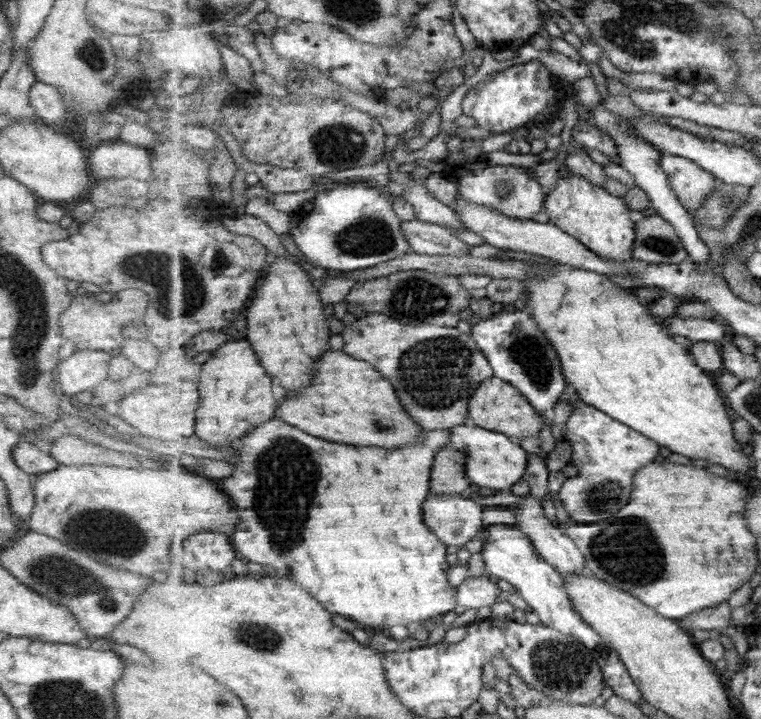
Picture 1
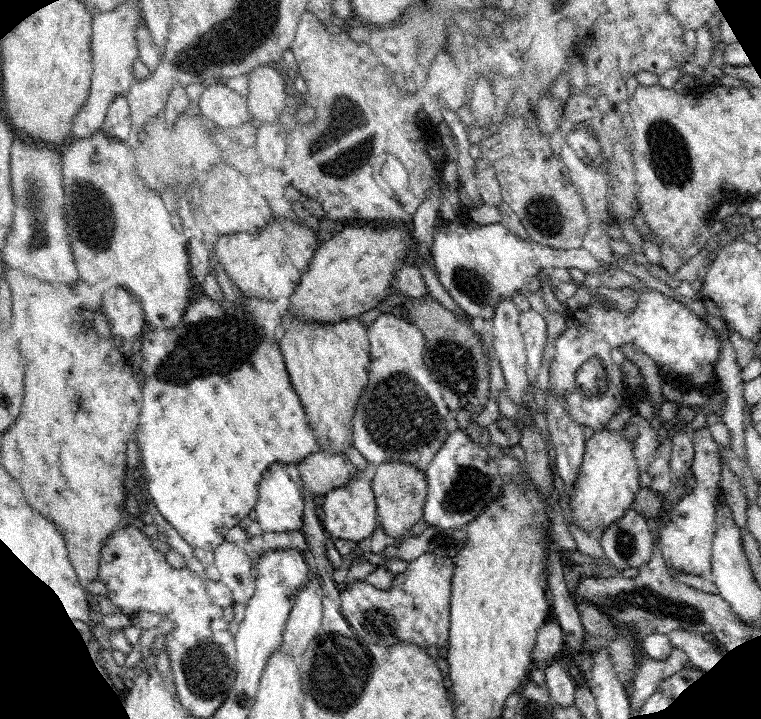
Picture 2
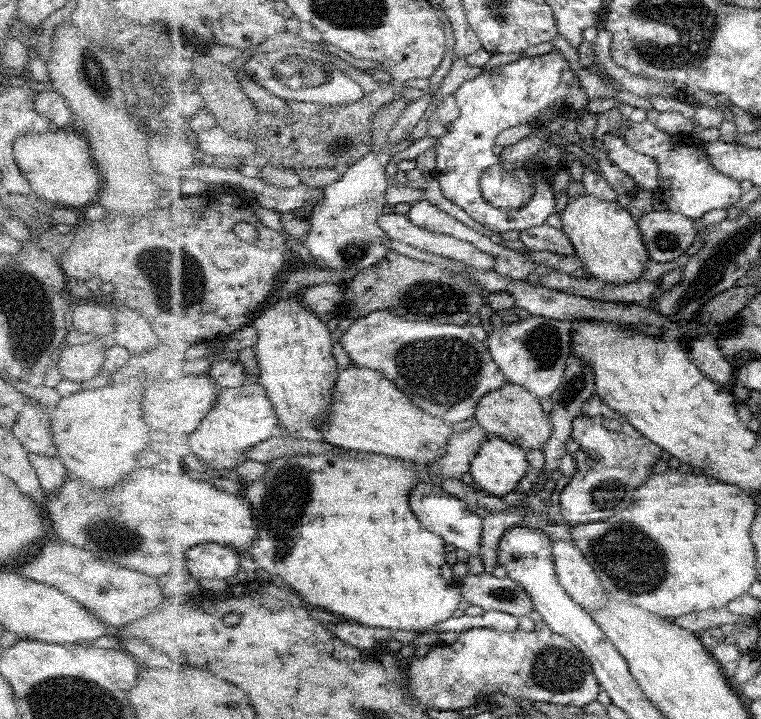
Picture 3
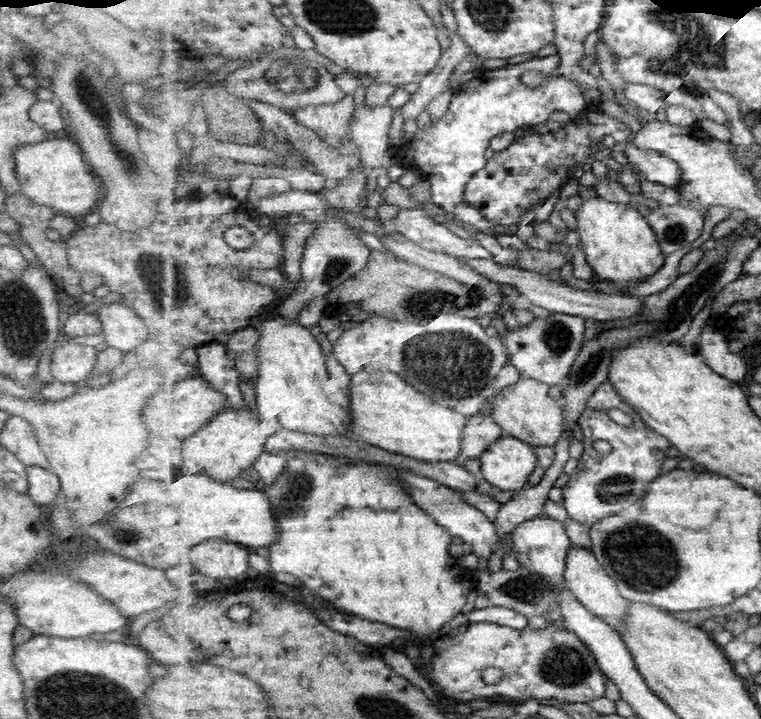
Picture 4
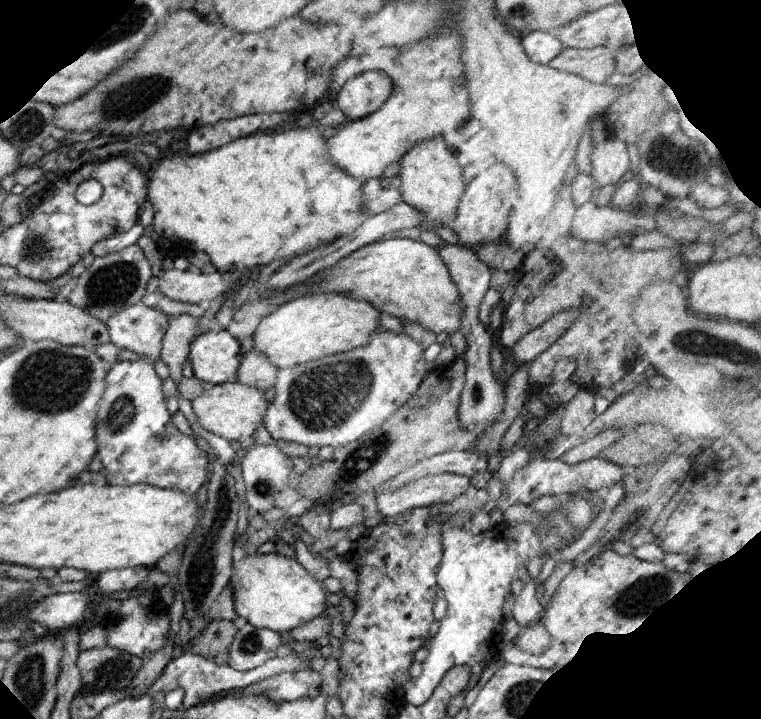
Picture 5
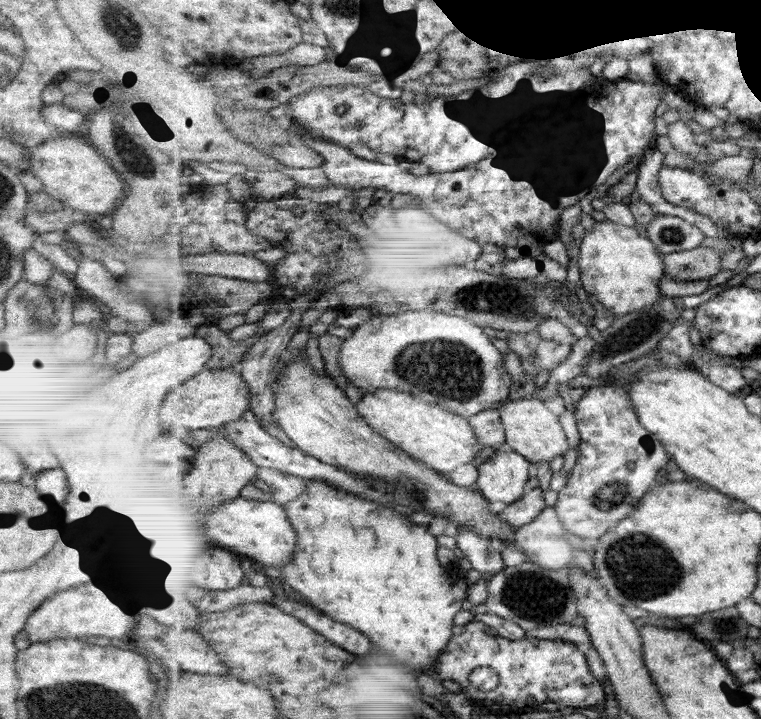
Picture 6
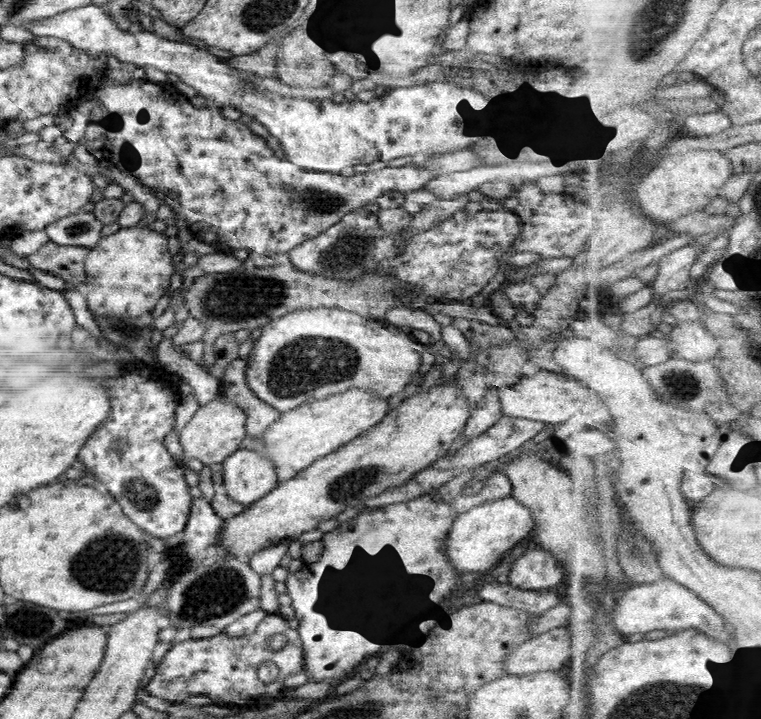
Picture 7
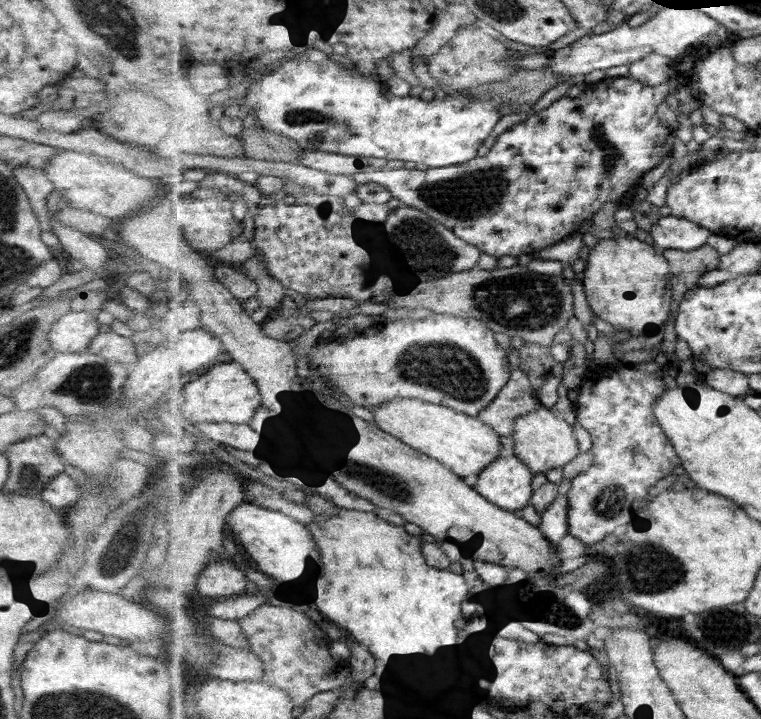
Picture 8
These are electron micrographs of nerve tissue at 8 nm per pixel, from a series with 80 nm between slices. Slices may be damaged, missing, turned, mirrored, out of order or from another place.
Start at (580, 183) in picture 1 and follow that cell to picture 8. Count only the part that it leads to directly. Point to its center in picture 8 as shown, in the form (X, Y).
(628, 284)

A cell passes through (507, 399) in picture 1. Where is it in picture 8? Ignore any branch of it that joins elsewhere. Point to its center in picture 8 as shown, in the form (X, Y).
(543, 441)

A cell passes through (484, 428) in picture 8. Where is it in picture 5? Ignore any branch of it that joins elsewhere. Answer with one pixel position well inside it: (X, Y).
(313, 327)

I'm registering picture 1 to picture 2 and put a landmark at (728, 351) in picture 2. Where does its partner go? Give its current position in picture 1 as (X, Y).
(550, 56)

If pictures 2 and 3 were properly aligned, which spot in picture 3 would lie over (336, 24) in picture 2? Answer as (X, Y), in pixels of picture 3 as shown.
(69, 227)

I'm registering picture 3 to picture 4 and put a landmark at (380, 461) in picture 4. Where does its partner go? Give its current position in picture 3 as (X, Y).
(372, 467)

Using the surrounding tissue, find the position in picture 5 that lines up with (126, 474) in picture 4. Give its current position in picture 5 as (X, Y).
(489, 113)

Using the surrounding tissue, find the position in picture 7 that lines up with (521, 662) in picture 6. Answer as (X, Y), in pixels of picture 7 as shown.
(231, 658)

